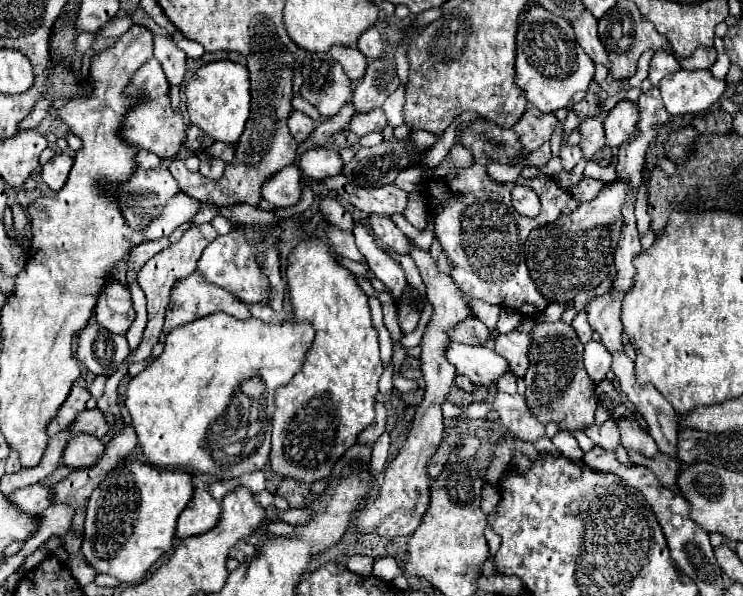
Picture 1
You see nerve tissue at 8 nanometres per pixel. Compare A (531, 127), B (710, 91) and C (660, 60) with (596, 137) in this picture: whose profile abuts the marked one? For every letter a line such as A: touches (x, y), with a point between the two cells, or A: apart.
A: apart
B: apart
C: apart

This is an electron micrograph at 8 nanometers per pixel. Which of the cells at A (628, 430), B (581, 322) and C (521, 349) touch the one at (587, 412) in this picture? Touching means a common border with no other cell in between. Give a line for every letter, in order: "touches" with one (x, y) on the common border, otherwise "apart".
A: apart
B: touches (576, 334)
C: touches (528, 355)

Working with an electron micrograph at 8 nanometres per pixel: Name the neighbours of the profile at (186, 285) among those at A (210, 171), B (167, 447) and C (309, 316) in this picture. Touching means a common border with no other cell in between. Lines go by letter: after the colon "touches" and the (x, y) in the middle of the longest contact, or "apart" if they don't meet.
A: apart
B: touches (211, 315)
C: apart

